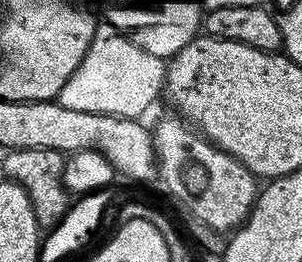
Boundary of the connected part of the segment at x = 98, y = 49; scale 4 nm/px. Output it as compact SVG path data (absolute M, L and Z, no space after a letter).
M101 21L96 24L93 43L89 45L77 71L59 92L57 100L59 105L71 111L139 119L155 99L162 96L166 86L166 66L164 58L137 47L119 29Z

